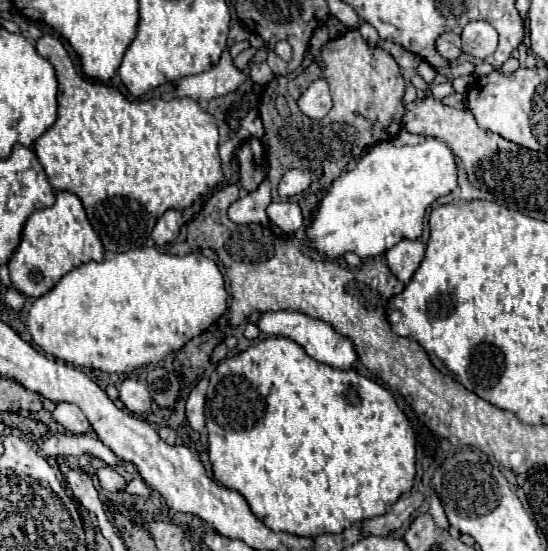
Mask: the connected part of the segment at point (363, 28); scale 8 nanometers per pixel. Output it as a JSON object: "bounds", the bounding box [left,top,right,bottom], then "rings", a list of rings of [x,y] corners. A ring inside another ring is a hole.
{"bounds":[359,22,381,46],"rings":[[[363,22],[363,24],[359,26],[359,32],[361,32],[361,36],[363,36],[371,46],[377,46],[377,44],[381,42],[377,30],[375,30],[371,24],[367,24],[367,22]]]}

